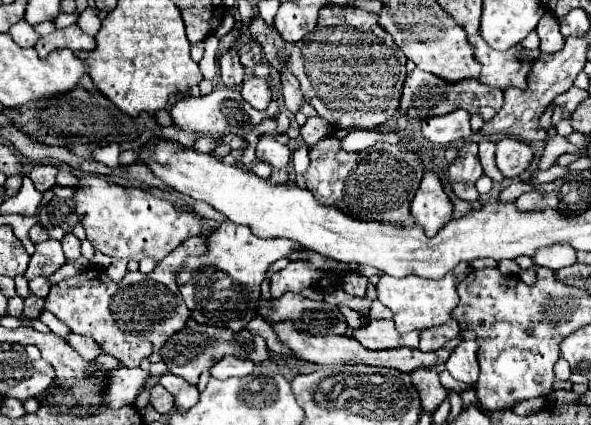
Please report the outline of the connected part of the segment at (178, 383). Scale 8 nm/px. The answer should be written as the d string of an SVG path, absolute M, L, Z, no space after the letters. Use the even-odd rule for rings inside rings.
M164 373L158 381L160 385L164 385L176 399L176 407L184 407L184 409L190 409L192 405L198 403L198 389L196 385L184 381L182 377L176 377L172 373Z

